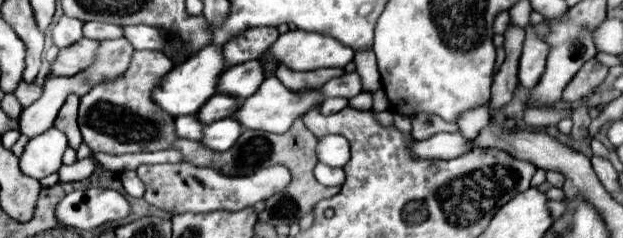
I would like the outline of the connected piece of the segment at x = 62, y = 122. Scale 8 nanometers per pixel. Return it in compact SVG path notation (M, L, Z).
M70 95L70 97L66 99L66 103L62 105L56 121L54 121L54 127L60 129L62 133L66 133L68 145L70 145L72 149L78 149L78 147L82 145L82 135L80 135L80 129L78 129L78 123L76 123L78 101L80 101L80 97Z

